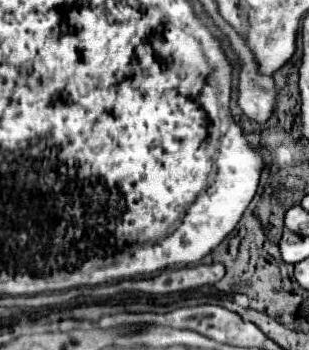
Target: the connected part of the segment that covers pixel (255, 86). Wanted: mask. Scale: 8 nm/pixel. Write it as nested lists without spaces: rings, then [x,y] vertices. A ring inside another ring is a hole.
[[[218,19],[214,23],[226,33],[234,51],[238,53],[238,61],[242,65],[240,71],[240,87],[238,87],[238,105],[240,109],[254,121],[266,123],[276,109],[276,85],[272,75],[264,75],[258,71],[258,63],[242,39],[226,21],[220,25]]]

